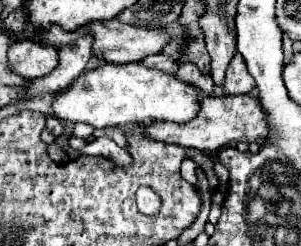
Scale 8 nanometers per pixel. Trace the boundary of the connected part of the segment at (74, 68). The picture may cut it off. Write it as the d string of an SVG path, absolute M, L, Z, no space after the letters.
M90 34L78 38L76 42L60 48L60 64L50 76L44 76L42 80L32 80L30 88L26 90L26 100L32 100L44 92L58 92L64 90L66 84L70 86L72 80L78 78L86 70L86 64L92 56L92 42L94 38Z

